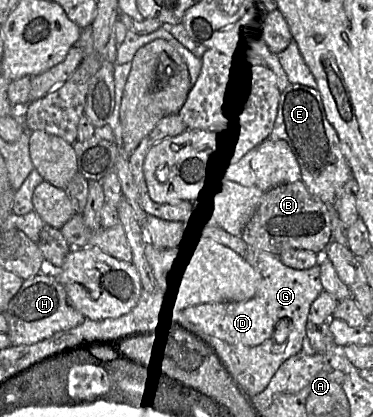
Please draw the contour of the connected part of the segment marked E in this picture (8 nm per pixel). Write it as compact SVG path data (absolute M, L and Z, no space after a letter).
M290 83L281 92L277 116L269 139L288 143L299 164L301 181L309 192L327 206L334 206L344 185L352 178L352 173L341 150L338 134L326 117L317 89Z

